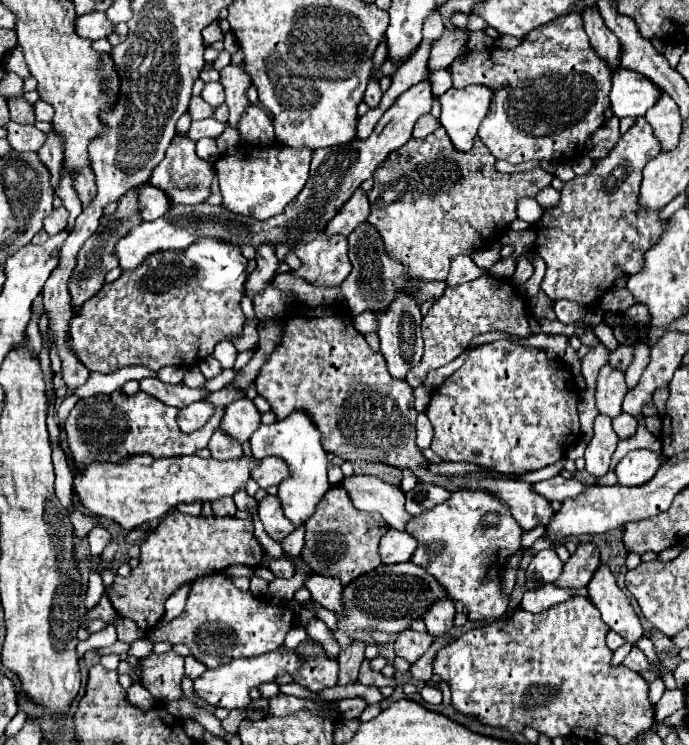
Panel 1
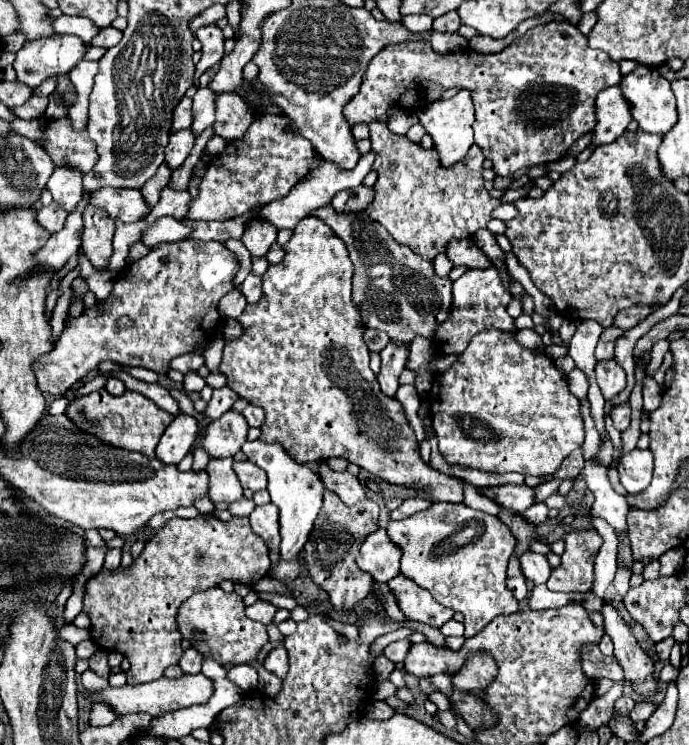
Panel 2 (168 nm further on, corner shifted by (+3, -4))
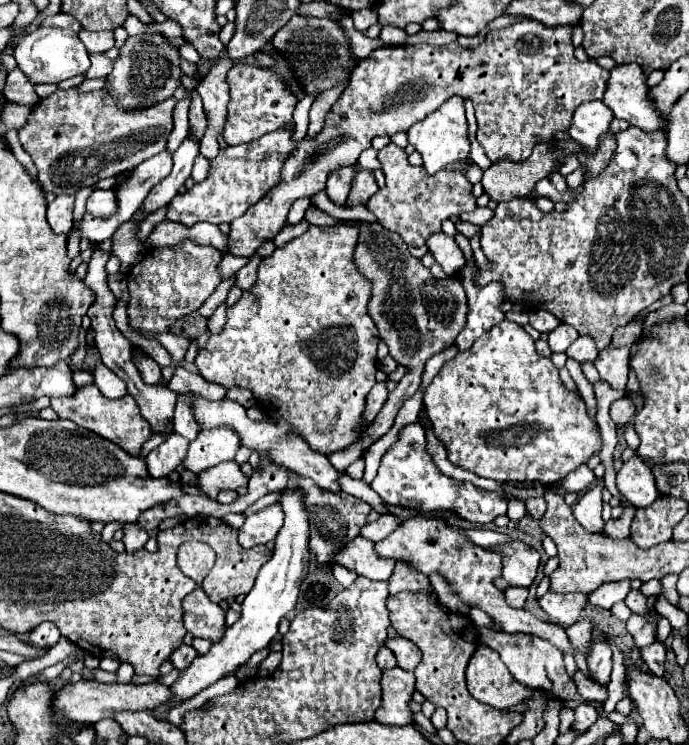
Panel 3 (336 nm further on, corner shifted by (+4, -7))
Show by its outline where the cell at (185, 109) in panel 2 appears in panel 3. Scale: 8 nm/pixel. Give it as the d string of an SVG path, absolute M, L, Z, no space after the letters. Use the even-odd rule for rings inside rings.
M74 88L56 90L48 100L40 100L26 122L26 126L18 132L22 148L32 156L38 168L38 180L42 182L44 192L54 194L76 194L82 186L92 186L102 178L116 176L116 172L126 172L126 168L136 168L140 162L150 156L162 152L166 148L166 140L172 132L172 114L176 108L176 98L164 100L164 104L156 104L146 108L144 112L120 112L114 108L112 100L102 94L102 90L78 94Z

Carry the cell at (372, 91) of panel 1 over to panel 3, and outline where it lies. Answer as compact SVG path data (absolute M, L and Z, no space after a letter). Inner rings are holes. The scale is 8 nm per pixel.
M392 142L378 152L378 160L386 176L386 188L378 190L368 200L366 206L384 228L398 232L402 236L402 240L406 242L414 258L422 258L428 252L426 240L432 234L442 232L444 220L452 216L460 216L462 212L476 210L476 198L472 194L472 184L464 176L464 170L450 168L448 178L446 178L446 172L440 172L438 178L430 176L428 172L424 172L424 166L412 166L408 162L408 154Z

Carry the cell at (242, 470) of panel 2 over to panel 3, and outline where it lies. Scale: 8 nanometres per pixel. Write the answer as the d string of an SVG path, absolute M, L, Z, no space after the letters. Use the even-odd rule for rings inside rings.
M232 460L232 462L222 462L214 468L208 468L202 474L198 474L198 484L212 500L216 500L216 492L236 490L240 486L246 486L248 478L242 474L240 466Z

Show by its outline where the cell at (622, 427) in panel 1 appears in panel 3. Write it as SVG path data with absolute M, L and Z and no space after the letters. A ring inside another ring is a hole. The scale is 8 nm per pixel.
M620 398L620 400L616 400L616 402L610 406L610 416L612 416L612 420L616 422L616 426L626 426L626 424L630 424L634 412L636 412L636 408L634 408L634 404L630 402L630 398Z

